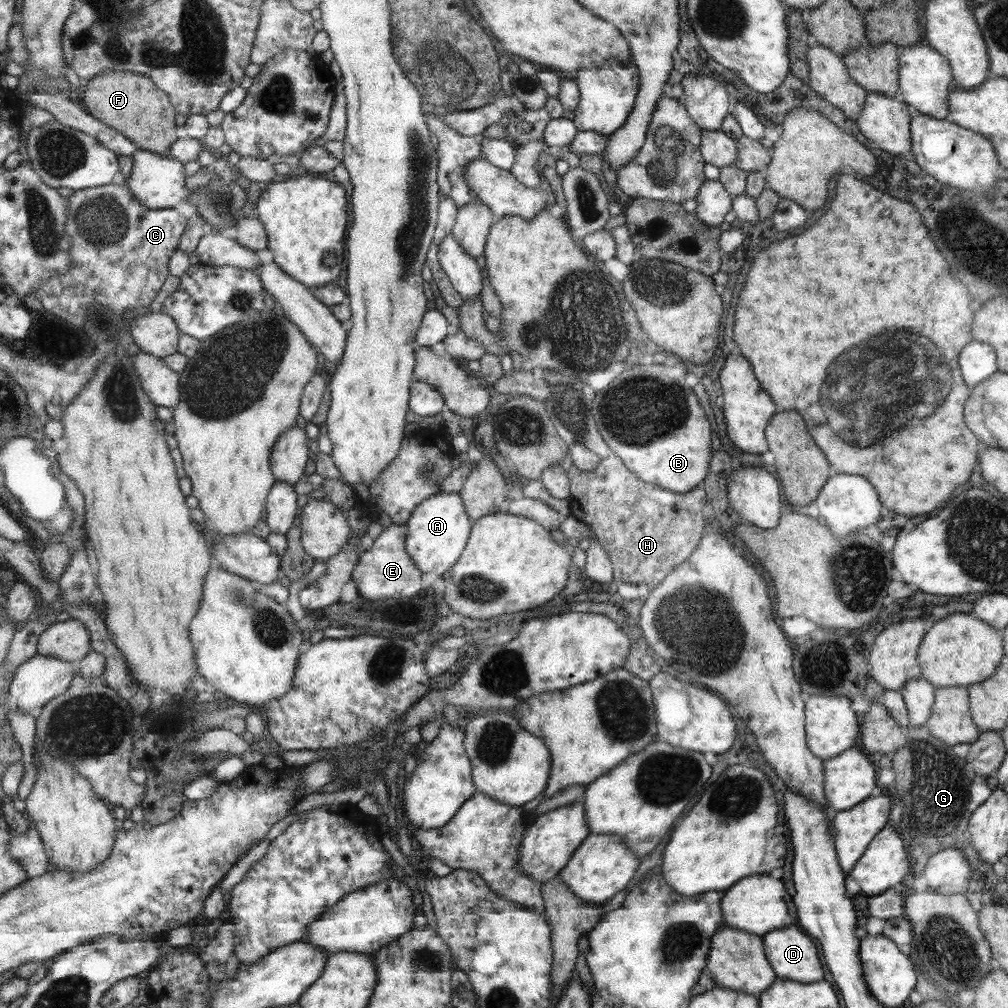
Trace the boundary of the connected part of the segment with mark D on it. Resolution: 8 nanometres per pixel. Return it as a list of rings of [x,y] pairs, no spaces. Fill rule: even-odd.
[[[795,926],[775,929],[764,934],[764,950],[769,950],[769,962],[777,970],[777,979],[808,983],[823,979],[823,968],[817,960],[815,944]]]

